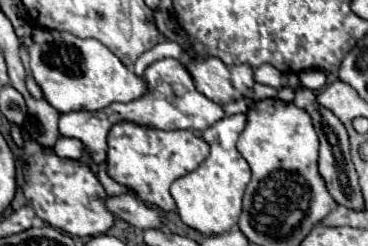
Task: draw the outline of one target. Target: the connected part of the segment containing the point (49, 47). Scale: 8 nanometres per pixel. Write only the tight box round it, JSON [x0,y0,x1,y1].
[28,28,146,114]

